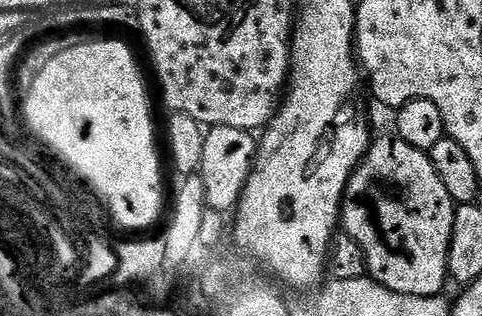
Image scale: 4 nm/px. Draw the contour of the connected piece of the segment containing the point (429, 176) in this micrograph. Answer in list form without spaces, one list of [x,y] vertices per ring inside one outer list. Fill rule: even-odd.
[[[397,138],[375,139],[355,168],[342,196],[340,228],[357,242],[360,250],[364,250],[369,279],[405,296],[437,296],[448,284],[446,263],[452,242],[455,207],[427,153]]]

